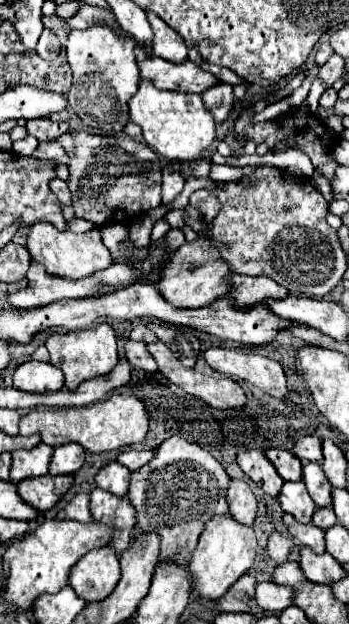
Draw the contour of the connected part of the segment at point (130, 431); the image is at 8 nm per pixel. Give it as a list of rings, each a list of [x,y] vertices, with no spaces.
[[[111,394],[109,400],[101,400],[91,406],[81,408],[51,408],[51,410],[33,410],[25,414],[19,422],[19,434],[31,436],[41,434],[41,440],[49,446],[61,444],[81,444],[89,452],[107,452],[121,446],[137,444],[147,434],[147,412],[145,406],[135,396]]]

